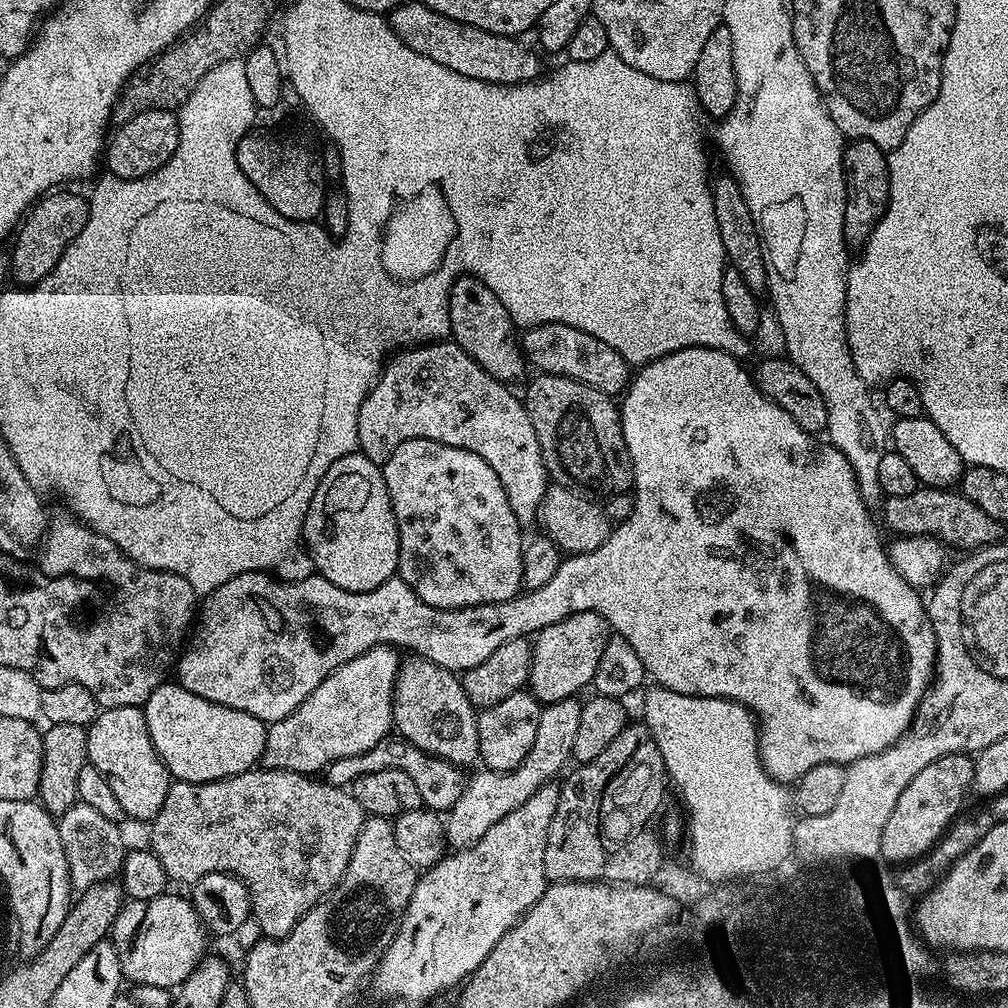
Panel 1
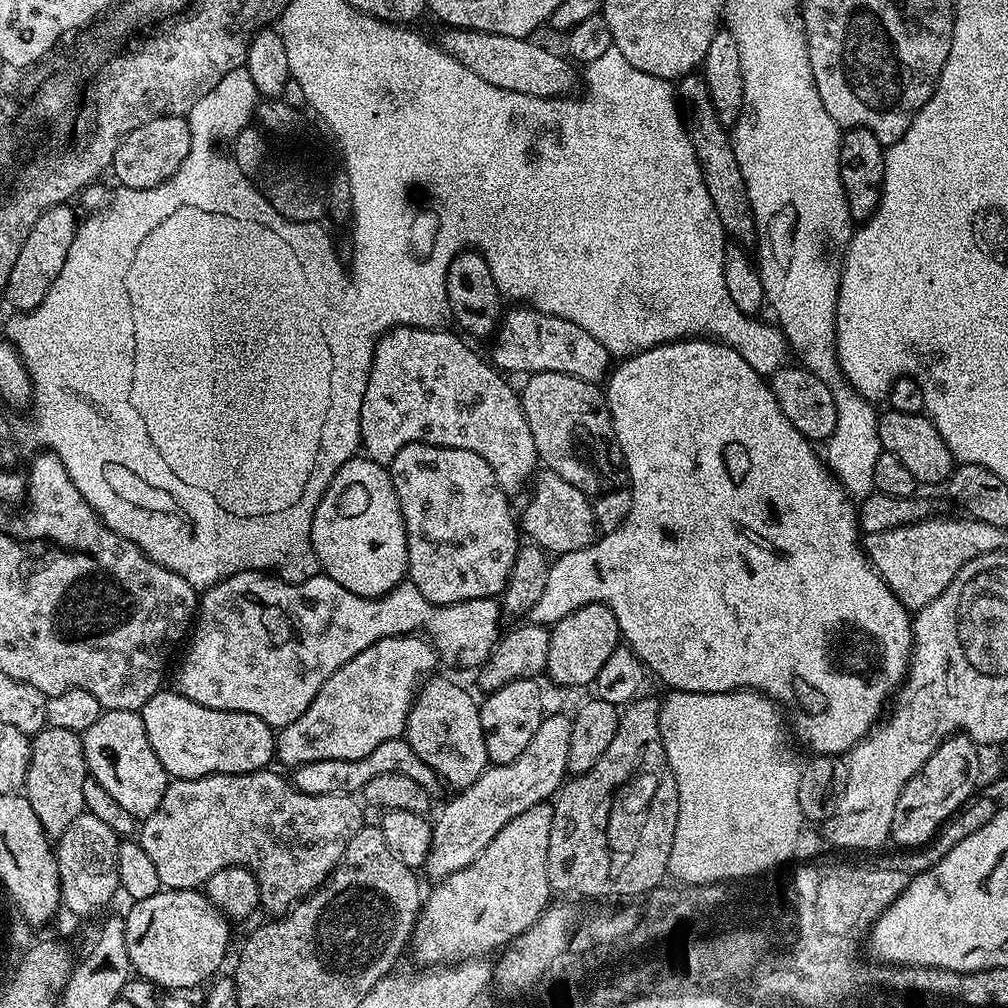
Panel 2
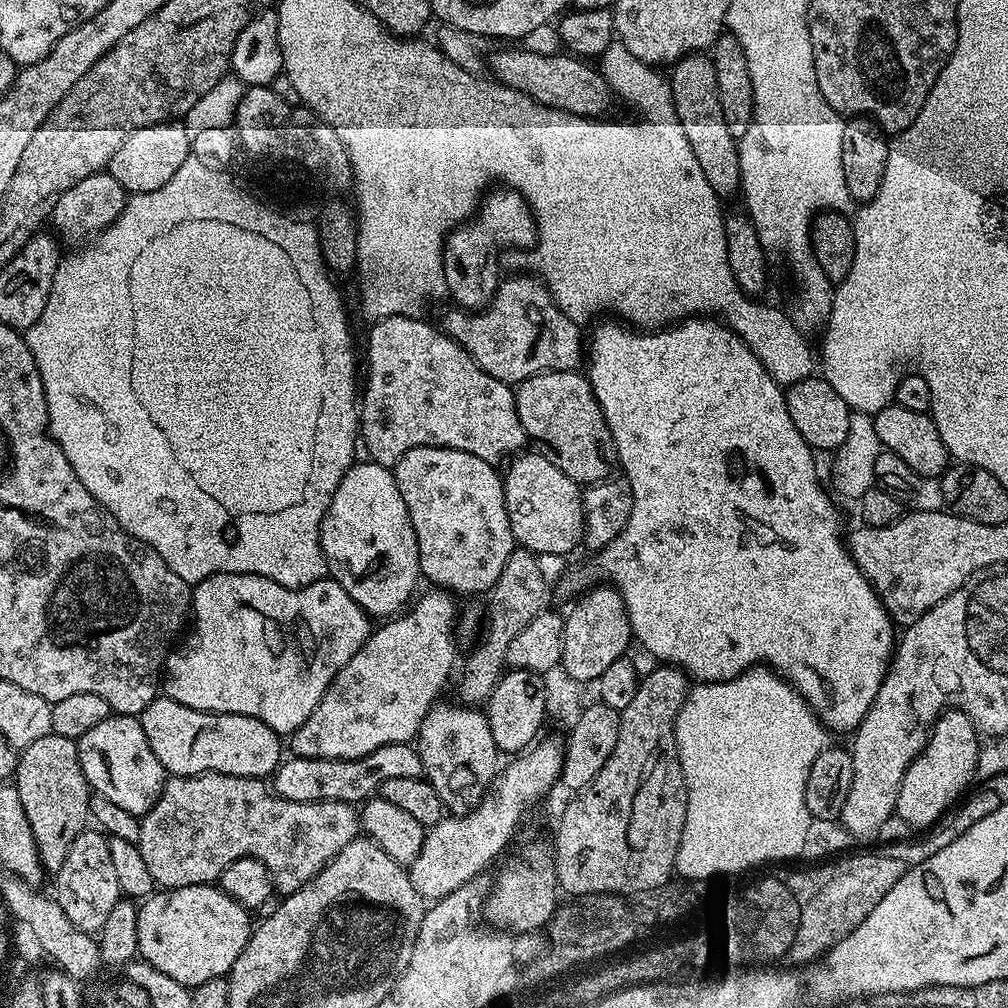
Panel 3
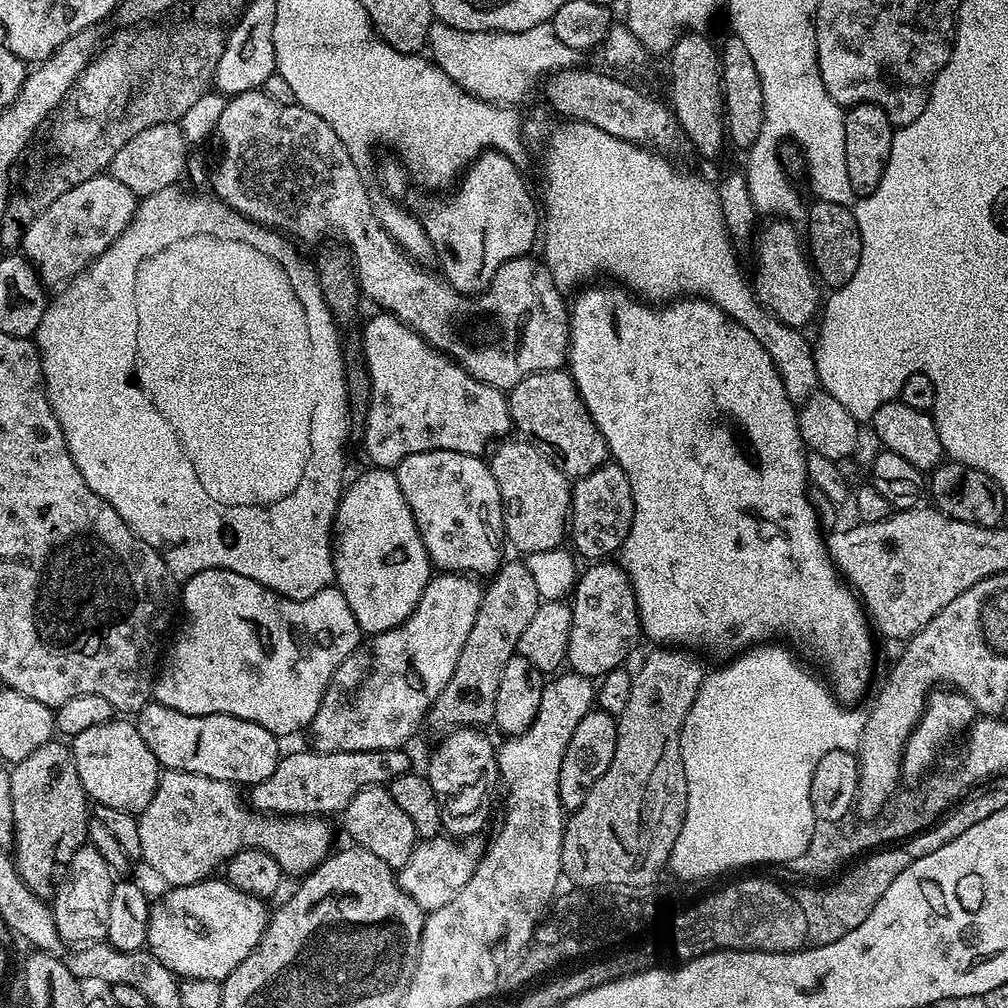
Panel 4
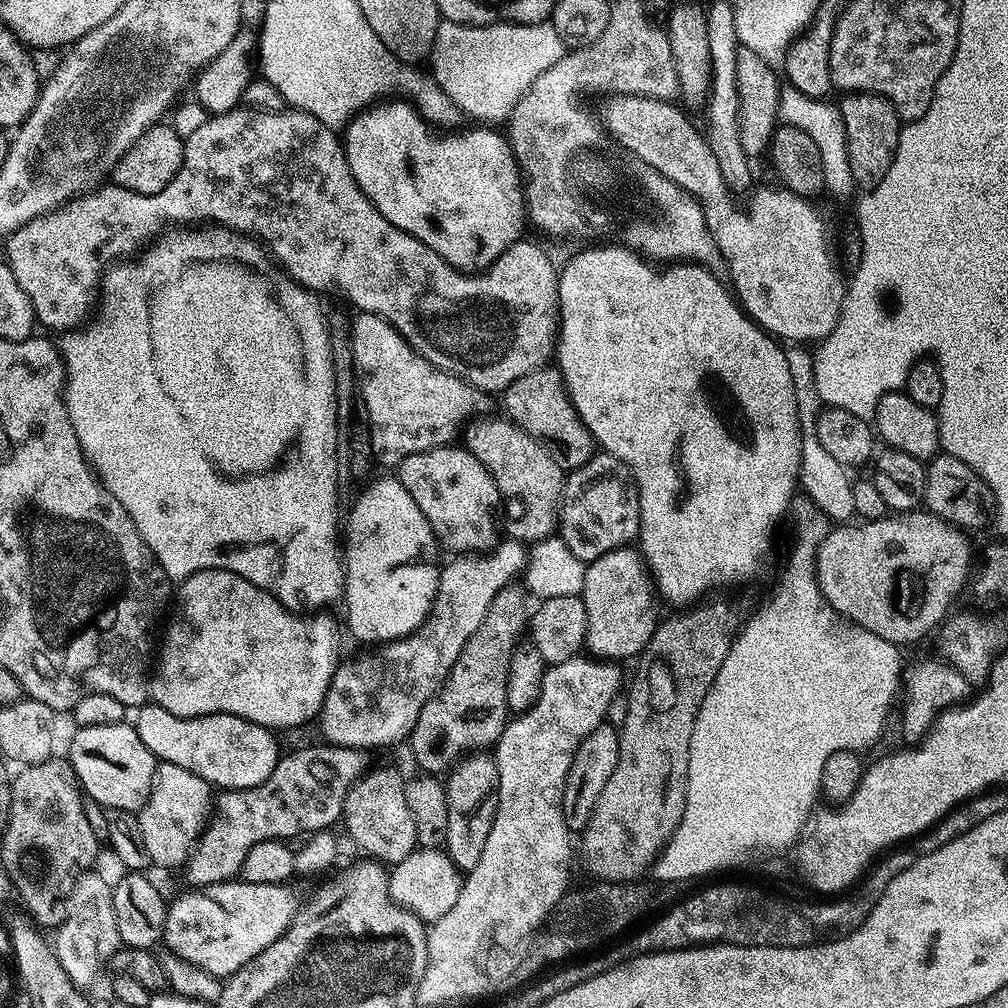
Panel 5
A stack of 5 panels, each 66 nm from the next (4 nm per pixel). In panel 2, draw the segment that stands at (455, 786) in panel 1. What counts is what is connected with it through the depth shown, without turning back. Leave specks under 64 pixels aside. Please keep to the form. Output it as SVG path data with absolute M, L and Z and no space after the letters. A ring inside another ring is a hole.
M404 738L382 742L382 746L374 746L374 750L370 750L370 754L366 754L366 758L319 760L318 762L299 764L291 773L290 779L294 787L306 794L334 794L335 792L360 794L363 793L366 782L370 782L370 778L391 772L401 772L406 774L406 778L414 778L414 782L418 782L418 786L422 786L422 790L426 790L429 797L436 798L440 788L442 789L440 775L430 766L426 766L426 762L422 762L422 758L418 758L414 754L414 750Z

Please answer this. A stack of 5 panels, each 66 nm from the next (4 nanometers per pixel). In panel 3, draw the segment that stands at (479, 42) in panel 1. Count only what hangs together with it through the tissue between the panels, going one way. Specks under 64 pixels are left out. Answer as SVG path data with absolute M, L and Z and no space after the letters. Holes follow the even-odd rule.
M502 46L492 58L492 72L497 81L505 88L513 88L526 94L531 100L544 104L547 108L556 108L560 112L569 112L575 116L600 118L604 111L614 103L611 88L603 75L591 68L591 63L571 54L543 56L531 52L523 46Z

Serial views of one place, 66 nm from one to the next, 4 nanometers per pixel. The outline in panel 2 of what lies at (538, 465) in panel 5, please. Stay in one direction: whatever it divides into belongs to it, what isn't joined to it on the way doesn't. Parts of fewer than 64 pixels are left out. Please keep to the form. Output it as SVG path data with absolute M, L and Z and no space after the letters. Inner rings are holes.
M547 470L535 473L531 488L532 497L524 508L524 520L522 516L522 532L528 535L525 537L530 538L531 543L549 554L559 554L582 550L597 539L598 529L589 493L578 490L578 486L570 486L570 482Z

